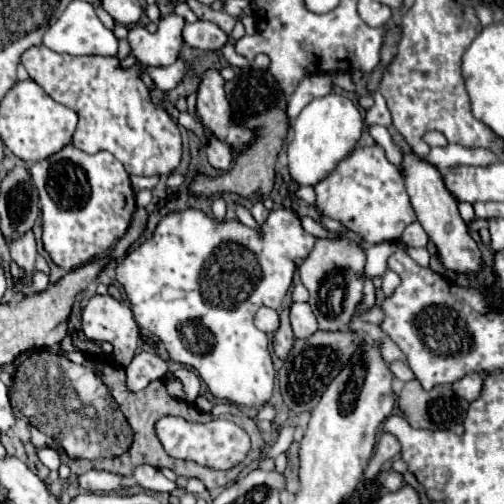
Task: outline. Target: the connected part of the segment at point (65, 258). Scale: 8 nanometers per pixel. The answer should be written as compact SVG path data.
M69 143L61 151L53 153L51 157L33 163L31 177L39 191L39 201L41 201L43 245L59 267L75 269L81 263L101 257L127 233L133 213L137 209L135 191L131 187L129 173L125 171L123 163L119 163L109 151L99 151L95 155L89 155L81 149L77 149L73 143Z

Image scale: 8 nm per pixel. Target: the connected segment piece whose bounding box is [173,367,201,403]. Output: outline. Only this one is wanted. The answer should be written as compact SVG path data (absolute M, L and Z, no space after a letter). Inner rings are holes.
M181 367L181 369L177 369L173 375L183 383L183 391L185 391L185 395L187 395L187 401L193 403L193 401L197 399L197 395L199 395L199 389L201 389L201 383L199 383L197 373L191 371L191 369Z

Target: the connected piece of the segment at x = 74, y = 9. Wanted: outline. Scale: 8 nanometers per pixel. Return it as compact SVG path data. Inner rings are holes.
M71 1L67 5L61 17L43 35L43 45L67 55L117 55L117 37L99 21L93 5L83 1Z

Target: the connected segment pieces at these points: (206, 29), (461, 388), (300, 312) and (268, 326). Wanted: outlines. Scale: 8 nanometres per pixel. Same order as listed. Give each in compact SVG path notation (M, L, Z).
M195 21L195 23L187 23L185 25L183 41L189 47L195 47L195 49L219 51L225 45L225 41L227 41L227 33L223 33L211 21Z
M467 373L467 375L461 377L459 381L451 383L451 389L453 389L459 397L463 397L463 399L467 399L467 401L473 401L473 399L479 397L481 385L483 385L483 377L481 377L479 373Z
M293 303L291 305L291 325L297 339L311 337L317 331L315 315L309 307L309 303Z
M261 307L255 313L255 327L265 333L275 333L279 329L279 313L269 307Z

